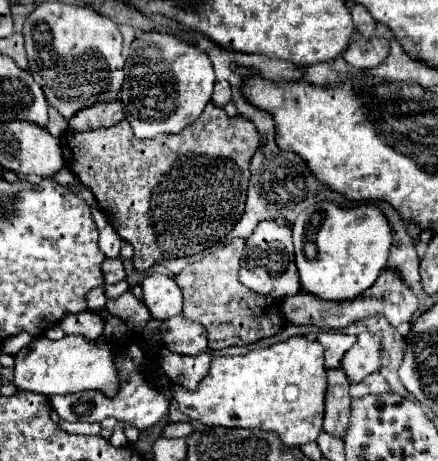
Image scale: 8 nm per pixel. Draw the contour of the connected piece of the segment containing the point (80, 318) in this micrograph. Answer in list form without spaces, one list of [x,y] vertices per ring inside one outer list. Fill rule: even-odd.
[[[84,310],[84,312],[64,316],[64,320],[60,320],[60,328],[66,334],[82,334],[98,340],[104,330],[104,318],[98,312]]]

